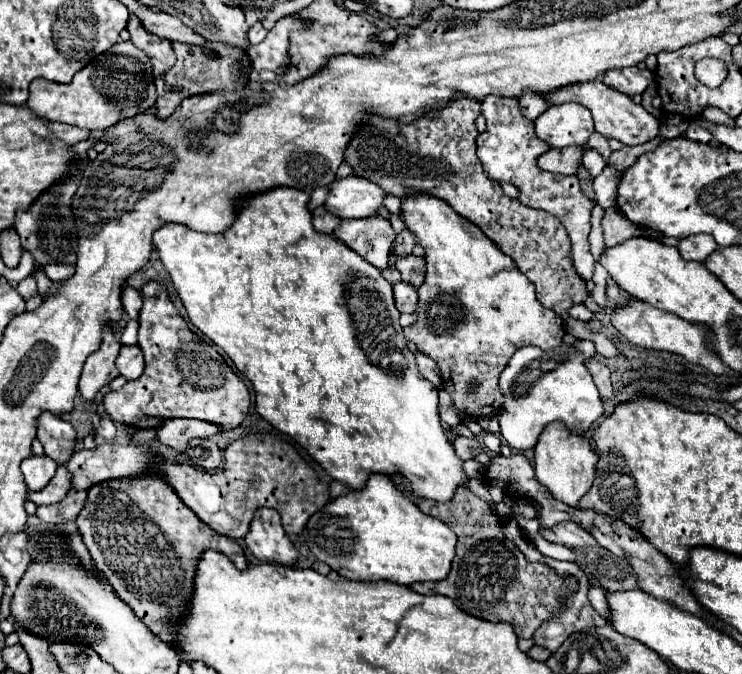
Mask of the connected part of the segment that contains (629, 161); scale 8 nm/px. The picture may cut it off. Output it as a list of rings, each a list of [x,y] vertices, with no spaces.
[[[653,138],[651,142],[647,142],[643,146],[623,146],[621,150],[617,150],[617,152],[611,154],[611,166],[617,168],[619,172],[625,172],[625,170],[629,170],[637,162],[637,158],[641,154],[657,150],[661,142],[663,142],[663,138]]]

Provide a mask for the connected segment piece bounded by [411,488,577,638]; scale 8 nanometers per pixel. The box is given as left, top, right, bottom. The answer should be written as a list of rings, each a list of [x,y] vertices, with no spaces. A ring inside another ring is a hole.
[[[459,488],[447,504],[421,498],[417,506],[423,514],[445,522],[459,536],[459,542],[449,576],[441,582],[413,584],[411,588],[415,592],[447,596],[467,614],[491,622],[509,622],[519,638],[531,638],[545,620],[563,608],[561,598],[577,588],[575,578],[561,580],[545,564],[529,564],[519,548],[503,536],[499,516],[469,488]]]

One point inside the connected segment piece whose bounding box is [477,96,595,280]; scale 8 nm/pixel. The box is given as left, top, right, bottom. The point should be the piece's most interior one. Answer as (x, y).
(508, 149)

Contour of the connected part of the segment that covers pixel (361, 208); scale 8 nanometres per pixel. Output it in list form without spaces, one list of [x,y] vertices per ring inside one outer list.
[[[351,174],[329,184],[329,196],[323,206],[339,218],[367,218],[377,214],[383,198],[385,192],[377,184]]]

